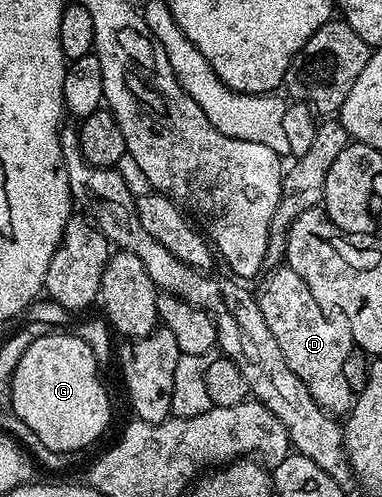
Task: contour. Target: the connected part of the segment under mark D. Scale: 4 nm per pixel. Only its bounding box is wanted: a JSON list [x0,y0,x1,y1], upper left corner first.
[257,266,353,413]

